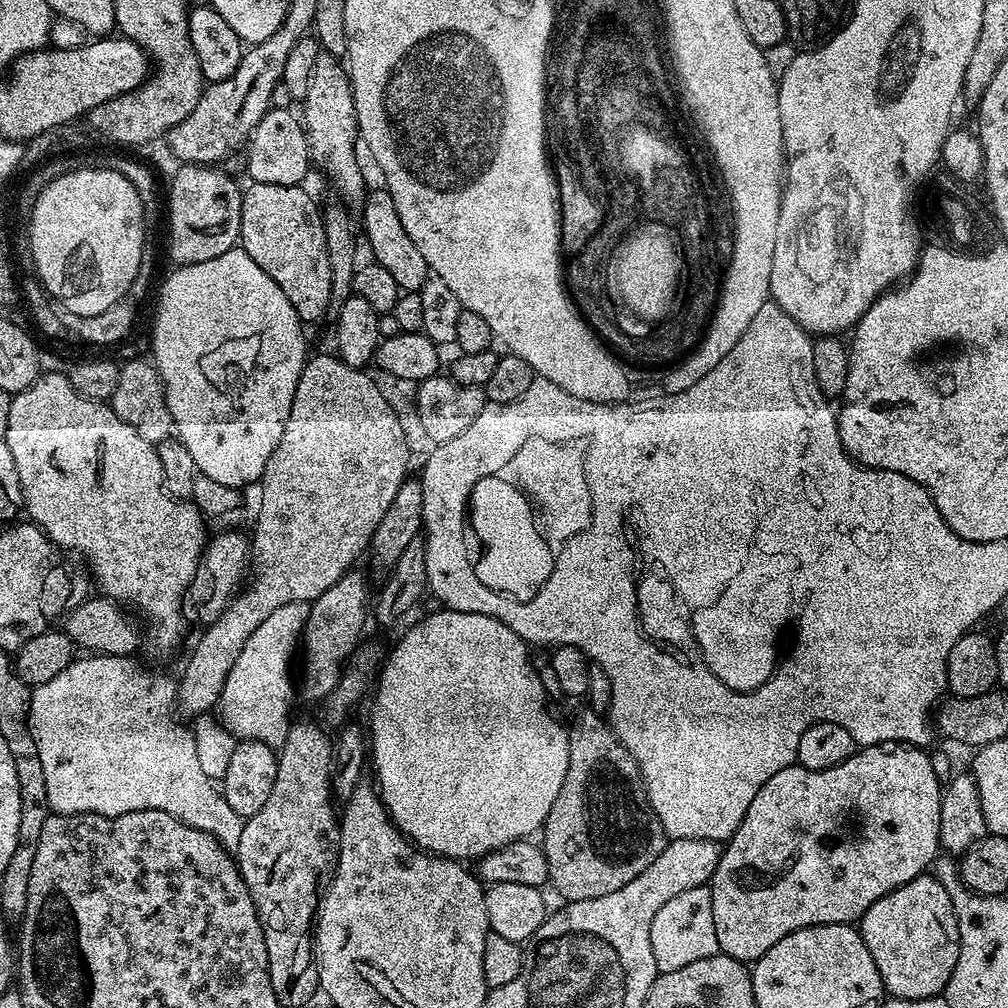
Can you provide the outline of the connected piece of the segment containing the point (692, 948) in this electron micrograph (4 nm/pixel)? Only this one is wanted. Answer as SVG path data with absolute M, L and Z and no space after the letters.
M707 887L691 888L678 894L678 898L670 898L670 902L666 902L666 906L654 914L654 922L648 928L648 937L654 950L657 973L682 970L682 966L690 966L690 962L699 962L702 958L717 955L720 947L718 934L714 930L711 891Z

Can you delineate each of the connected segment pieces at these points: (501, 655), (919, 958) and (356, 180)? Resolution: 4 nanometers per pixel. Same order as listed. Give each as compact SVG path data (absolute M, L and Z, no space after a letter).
M439 611L418 621L387 653L371 697L370 760L372 756L372 768L376 771L374 784L380 793L380 800L401 834L407 836L416 847L434 856L476 862L488 852L515 844L518 840L531 837L531 832L539 833L543 829L550 814L550 806L554 806L554 798L558 798L558 790L562 790L562 782L566 778L566 766L570 758L568 729L548 713L550 699L539 681L537 665L532 665L532 660L528 657L529 645L524 643L521 636L514 634L506 622L498 622L498 618L490 618L486 614Z
M925 874L914 878L890 894L878 898L878 902L874 902L874 906L870 906L870 910L866 910L858 922L858 931L866 942L866 950L870 950L870 958L874 958L874 966L878 966L878 974L889 997L897 1000L921 1000L943 993L958 962L960 935L950 894L946 894L935 875Z
M321 51L318 62L314 62L314 74L310 74L310 90L302 101L302 123L308 134L308 155L311 163L316 164L328 175L330 183L336 187L340 196L348 200L363 201L366 195L364 172L360 169L360 160L356 157L358 148L358 129L352 83L347 67L329 52Z

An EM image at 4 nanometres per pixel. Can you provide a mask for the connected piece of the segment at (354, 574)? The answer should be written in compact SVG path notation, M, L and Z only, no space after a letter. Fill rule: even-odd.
M359 570L347 572L326 594L322 594L318 599L311 601L308 610L308 621L304 627L302 637L302 656L304 652L304 673L298 676L298 692L308 700L323 701L325 696L336 689L340 681L340 675L344 672L344 666L352 656L357 644L361 643L364 632L364 619L370 616L370 596L368 600L368 580Z

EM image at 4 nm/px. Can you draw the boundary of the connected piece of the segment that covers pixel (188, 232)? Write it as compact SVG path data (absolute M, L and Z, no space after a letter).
M180 164L176 177L172 180L172 189L168 192L168 252L172 255L172 264L193 264L210 262L218 254L237 247L240 239L240 197L241 185L236 185L220 168L206 164Z

